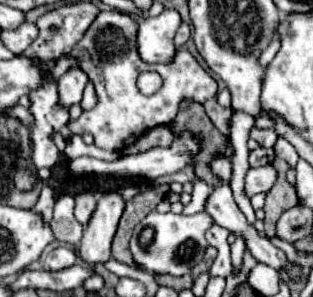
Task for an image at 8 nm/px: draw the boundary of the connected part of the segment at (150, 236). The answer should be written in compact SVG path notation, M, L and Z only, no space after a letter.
M150 212L136 228L130 240L130 252L138 266L152 274L172 274L172 276L184 276L188 274L204 256L204 250L208 248L208 242L204 238L206 230L210 228L212 218L206 212L198 212L192 216L184 214L160 214Z

